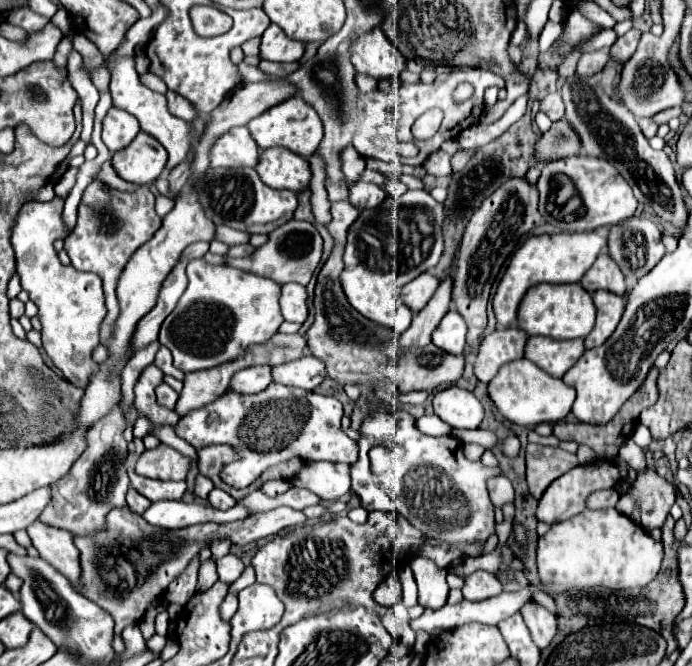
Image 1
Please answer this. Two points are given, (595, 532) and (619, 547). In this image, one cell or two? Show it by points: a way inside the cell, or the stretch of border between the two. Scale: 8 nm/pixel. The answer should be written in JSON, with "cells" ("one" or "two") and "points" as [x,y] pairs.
{"cells":"one","points":[[610,543]]}

